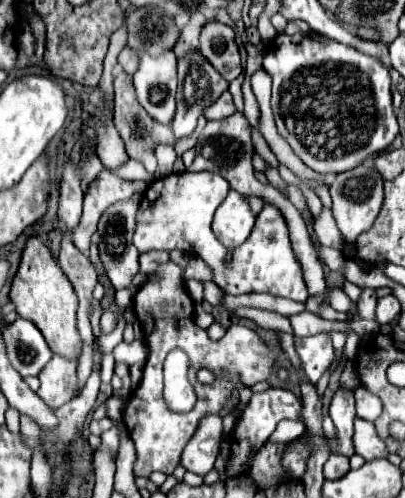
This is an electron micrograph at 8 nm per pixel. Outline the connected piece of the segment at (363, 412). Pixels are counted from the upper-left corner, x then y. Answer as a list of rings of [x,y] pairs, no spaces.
[[[359,385],[355,389],[355,401],[357,401],[357,417],[375,421],[381,415],[381,399],[377,395],[371,395],[369,389]]]

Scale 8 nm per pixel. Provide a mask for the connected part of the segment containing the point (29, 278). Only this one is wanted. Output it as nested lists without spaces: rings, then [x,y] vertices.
[[[31,235],[25,243],[25,249],[23,249],[21,261],[19,261],[19,269],[11,281],[9,299],[15,305],[15,311],[19,317],[29,319],[37,325],[37,329],[43,333],[43,337],[53,353],[59,353],[63,357],[81,355],[81,337],[79,337],[77,319],[75,319],[77,295],[73,291],[71,281],[63,273],[63,269],[57,265],[57,261],[51,257],[49,249],[35,235]]]

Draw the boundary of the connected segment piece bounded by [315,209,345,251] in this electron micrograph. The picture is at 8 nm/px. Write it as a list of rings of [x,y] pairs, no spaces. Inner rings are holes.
[[[323,209],[323,213],[315,219],[315,231],[319,235],[319,241],[323,245],[329,245],[329,247],[335,247],[337,251],[341,251],[341,247],[345,245],[343,237],[341,237],[341,231],[337,229],[335,225],[335,219],[331,215],[329,209]]]

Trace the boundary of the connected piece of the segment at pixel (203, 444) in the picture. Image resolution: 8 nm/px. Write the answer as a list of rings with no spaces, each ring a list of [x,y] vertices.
[[[207,415],[199,421],[193,439],[187,443],[181,463],[187,471],[197,475],[207,475],[213,469],[215,457],[219,453],[219,441],[223,435],[223,425],[219,415]]]

